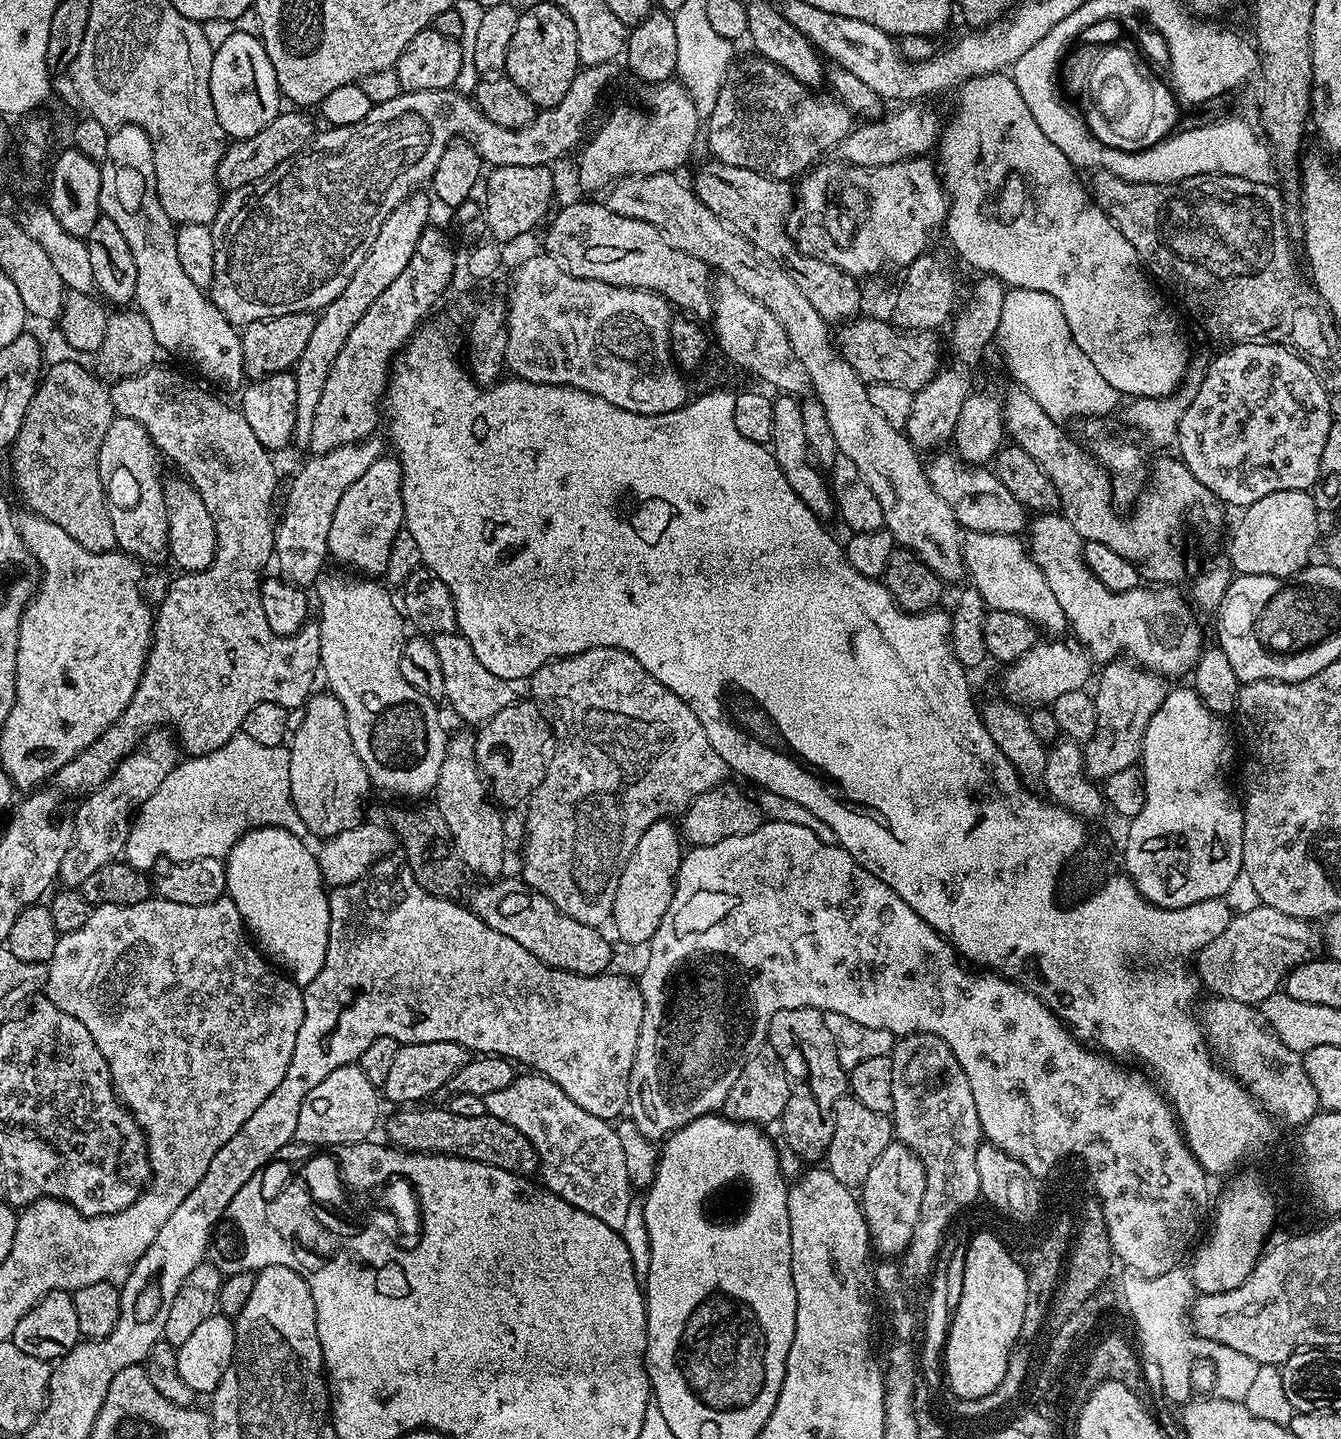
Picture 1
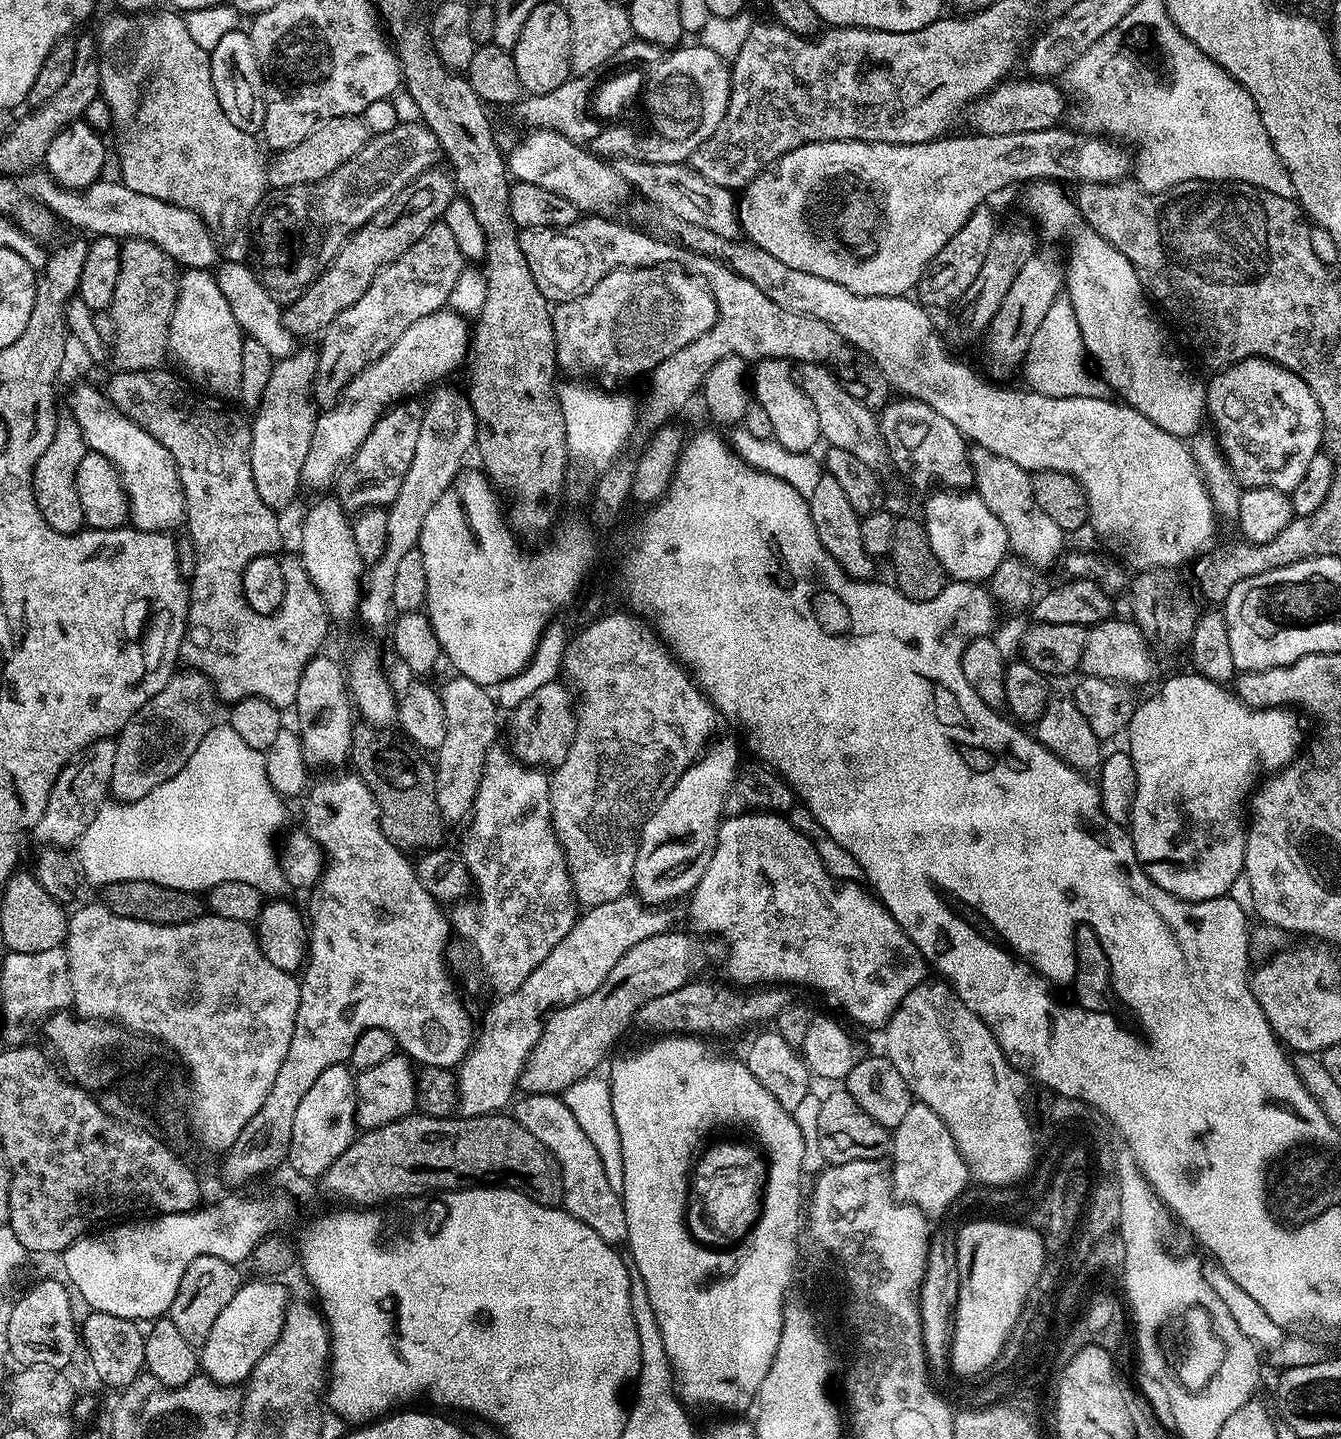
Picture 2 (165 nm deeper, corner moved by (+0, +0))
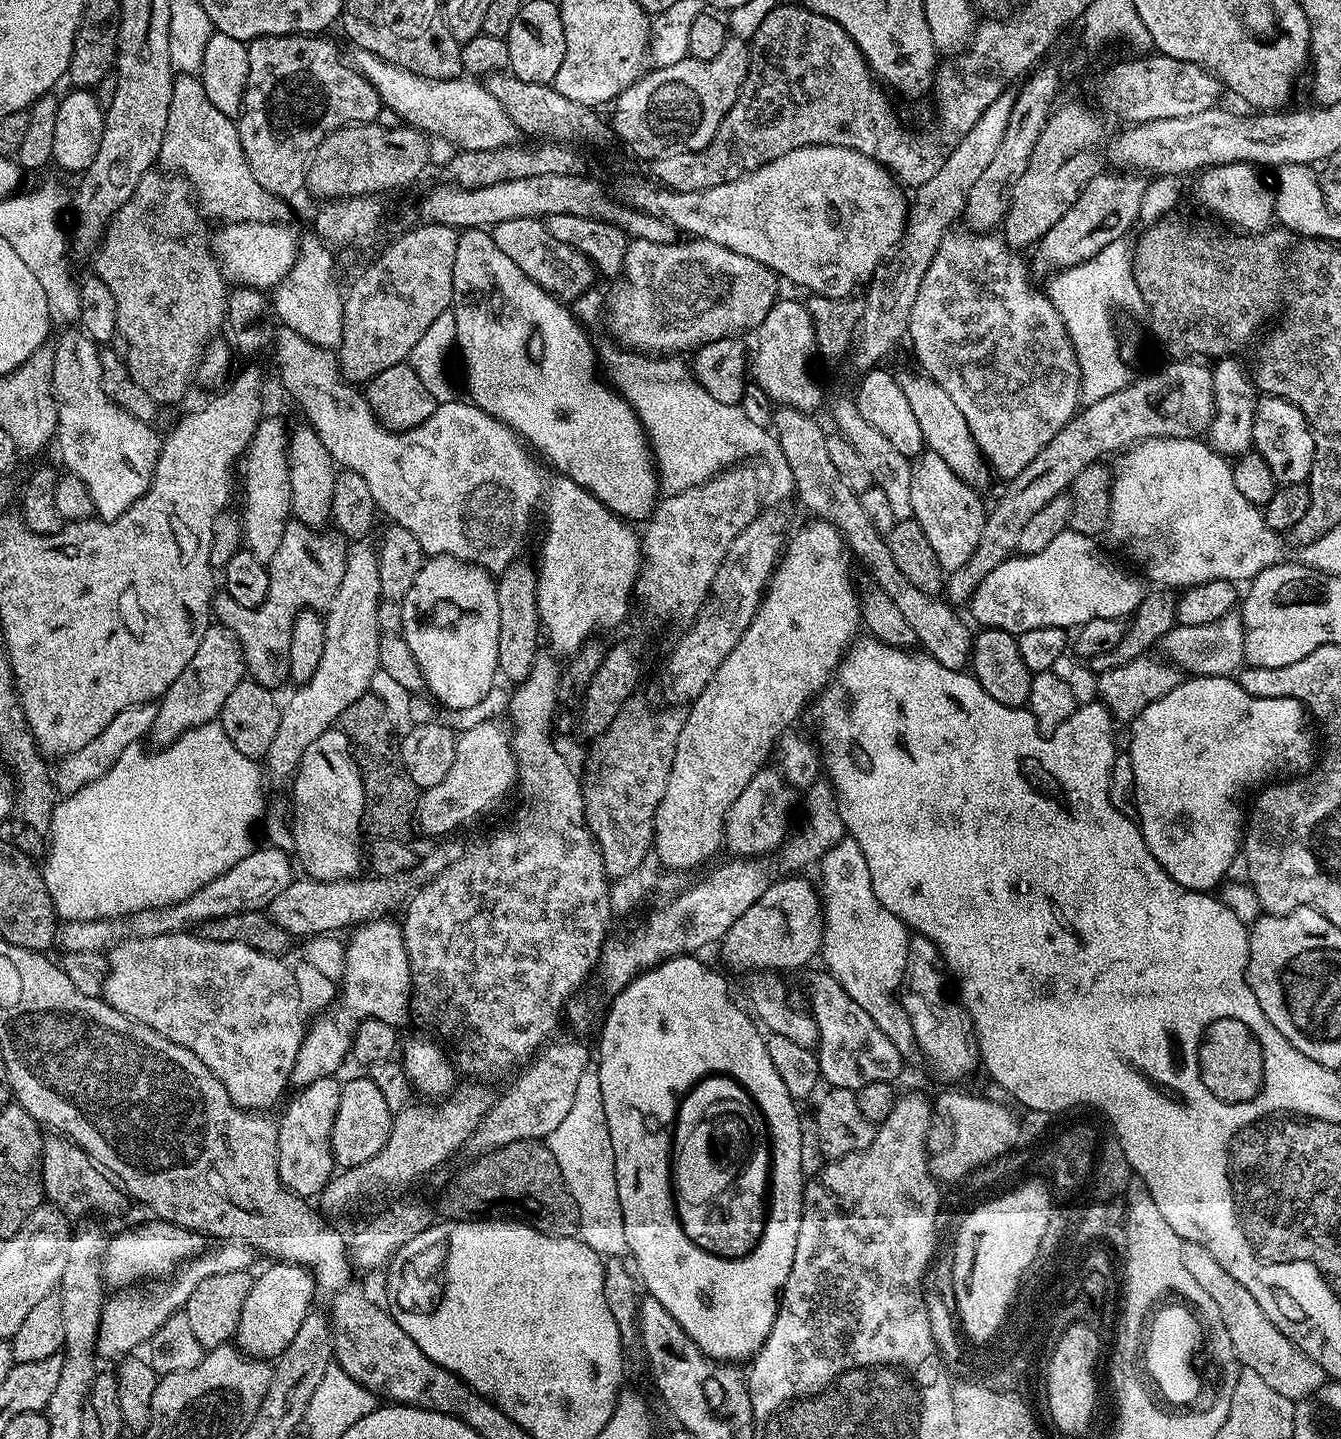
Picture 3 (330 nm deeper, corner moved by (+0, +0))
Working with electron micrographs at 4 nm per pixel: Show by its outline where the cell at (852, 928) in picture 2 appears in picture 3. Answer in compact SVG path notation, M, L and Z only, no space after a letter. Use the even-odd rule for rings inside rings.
M765 766L750 778L746 790L734 798L734 806L730 806L724 819L724 844L733 857L764 858L779 849L790 835L788 815L792 812L792 795L792 785L775 767Z

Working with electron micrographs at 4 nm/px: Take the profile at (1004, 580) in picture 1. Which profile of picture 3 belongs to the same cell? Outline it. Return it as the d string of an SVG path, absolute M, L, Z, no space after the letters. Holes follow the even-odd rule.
M921 454L915 457L914 464L915 467L913 467L910 478L912 519L918 522L918 526L922 526L927 540L930 541L930 547L934 549L934 554L941 566L944 567L945 573L953 572L963 566L974 554L982 538L986 504L984 508L983 502L980 501L981 493L977 489L971 488L966 482L962 482L962 478L958 478L958 474L954 474L954 470L950 470L950 466L946 466L946 462L942 462L942 458L931 454Z

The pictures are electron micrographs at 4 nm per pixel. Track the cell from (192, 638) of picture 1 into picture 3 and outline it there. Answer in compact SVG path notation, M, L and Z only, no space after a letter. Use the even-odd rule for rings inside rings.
M301 527L299 531L304 540L284 539L268 563L268 599L256 608L247 608L238 606L238 602L234 602L234 598L230 598L230 594L223 590L217 591L212 598L212 615L219 627L227 628L239 642L247 675L270 689L275 689L276 684L289 679L292 621L305 610L328 609L334 594L338 594L338 586L342 583L342 574L346 574L346 562L350 555L349 541L335 531L306 527Z

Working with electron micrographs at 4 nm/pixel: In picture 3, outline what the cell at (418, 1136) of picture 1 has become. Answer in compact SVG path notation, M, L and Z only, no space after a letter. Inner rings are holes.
M539 1140L510 1142L473 1160L476 1161L469 1168L457 1174L444 1196L445 1217L507 1218L551 1236L579 1233L579 1212L547 1143Z

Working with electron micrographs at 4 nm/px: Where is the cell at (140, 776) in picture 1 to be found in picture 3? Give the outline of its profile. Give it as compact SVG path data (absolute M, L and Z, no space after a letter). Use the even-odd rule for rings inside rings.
M209 626L206 634L202 634L202 642L198 646L194 658L190 658L190 666L186 666L186 670L182 670L182 674L178 674L178 678L174 678L170 690L166 690L166 694L160 697L156 717L152 723L151 739L160 740L156 742L171 742L177 736L181 736L183 732L189 732L203 724L213 723L219 717L222 702L226 702L230 690L234 690L234 686L238 686L245 676L246 669L240 655L240 644L235 636L227 628Z

